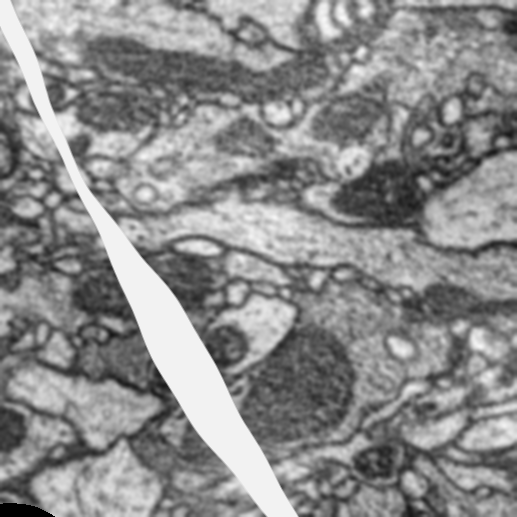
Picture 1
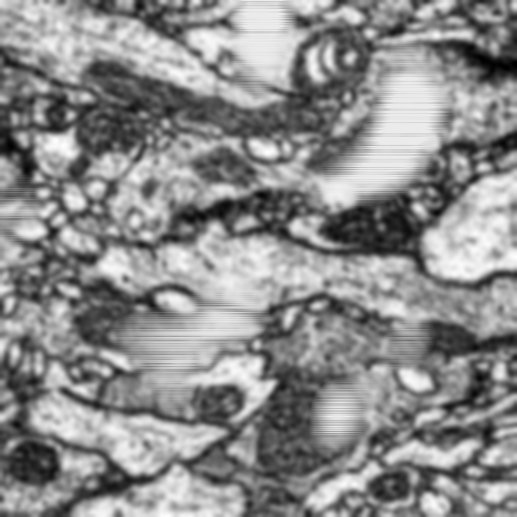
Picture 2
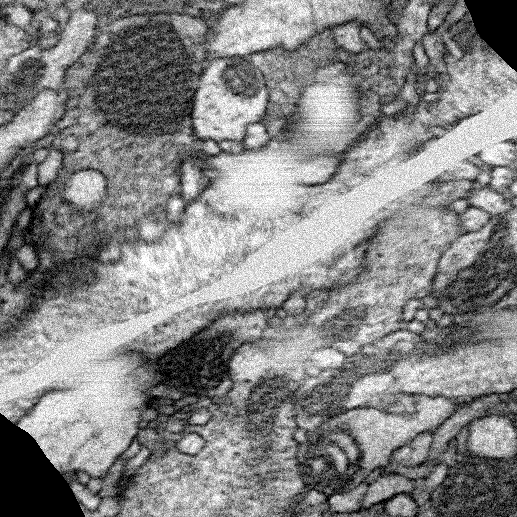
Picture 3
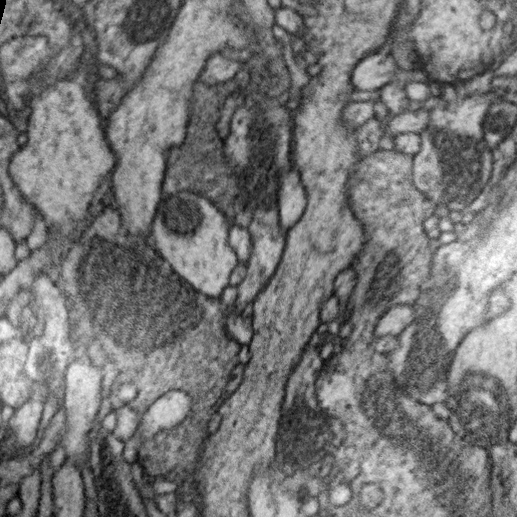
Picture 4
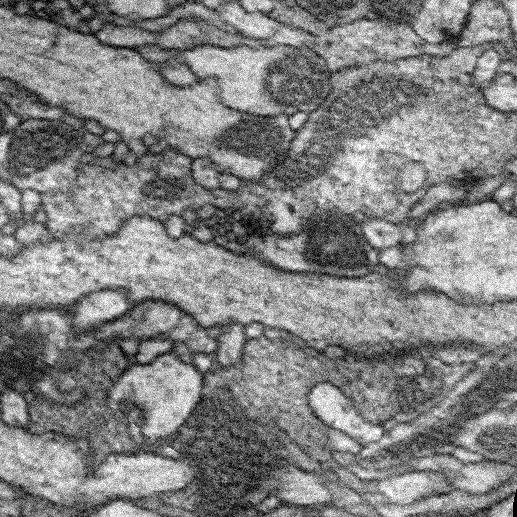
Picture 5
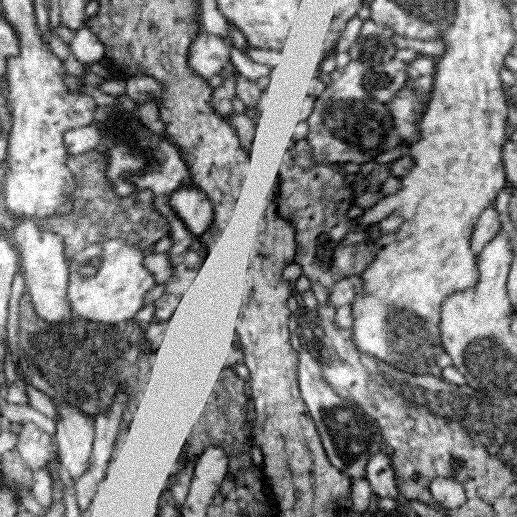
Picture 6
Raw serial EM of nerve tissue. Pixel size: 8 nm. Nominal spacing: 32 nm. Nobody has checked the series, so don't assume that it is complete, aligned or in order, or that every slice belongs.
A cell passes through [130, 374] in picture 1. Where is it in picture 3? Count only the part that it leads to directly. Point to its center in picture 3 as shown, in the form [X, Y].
[284, 73]

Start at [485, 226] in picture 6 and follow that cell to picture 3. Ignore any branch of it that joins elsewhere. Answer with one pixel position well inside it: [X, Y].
[405, 406]

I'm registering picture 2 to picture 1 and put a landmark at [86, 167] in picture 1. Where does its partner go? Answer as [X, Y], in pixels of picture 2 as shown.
[85, 189]

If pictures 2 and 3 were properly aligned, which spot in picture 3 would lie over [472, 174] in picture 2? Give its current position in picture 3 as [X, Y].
[138, 440]

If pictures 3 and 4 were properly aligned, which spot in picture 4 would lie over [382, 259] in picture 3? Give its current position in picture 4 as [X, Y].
[370, 211]

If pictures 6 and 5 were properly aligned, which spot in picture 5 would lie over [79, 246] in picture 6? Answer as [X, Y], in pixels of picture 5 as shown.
[126, 440]

